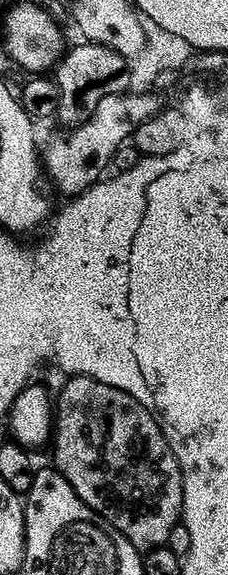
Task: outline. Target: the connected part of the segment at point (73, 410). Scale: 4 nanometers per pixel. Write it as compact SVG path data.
M77 376L68 379L68 381L68 384L60 390L59 396L57 392L57 407L53 412L53 445L55 444L54 467L67 479L69 486L73 486L73 490L79 495L81 502L88 504L98 516L105 518L108 524L115 527L125 538L129 538L129 542L134 548L150 550L152 548L164 547L164 545L170 541L167 539L170 538L171 531L174 530L175 524L177 528L183 514L183 475L179 469L177 458L165 438L165 434L159 429L159 421L156 420L155 415L153 415L149 409L138 404L128 392L117 390L105 382L88 380L86 376Z

